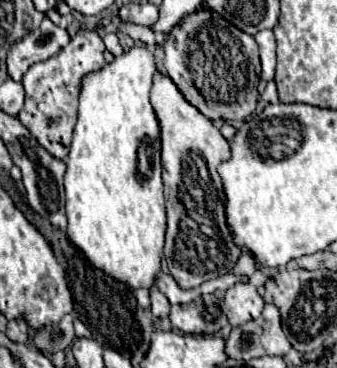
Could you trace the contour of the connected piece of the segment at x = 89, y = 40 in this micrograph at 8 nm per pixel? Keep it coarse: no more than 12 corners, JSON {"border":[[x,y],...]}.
{"border":[[96,30],[30,66],[18,120],[66,160],[82,76],[104,66]]}

